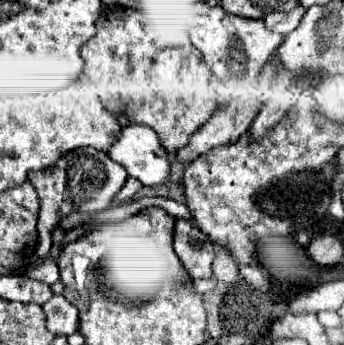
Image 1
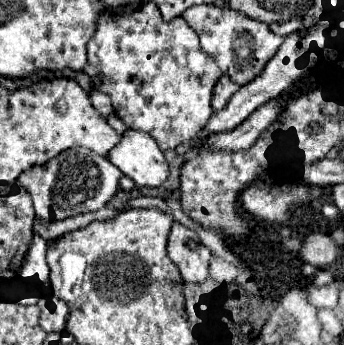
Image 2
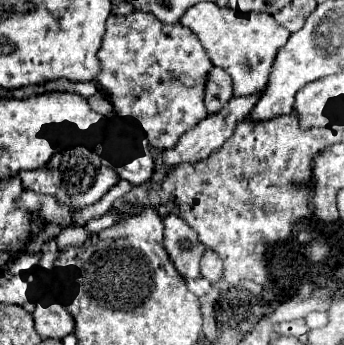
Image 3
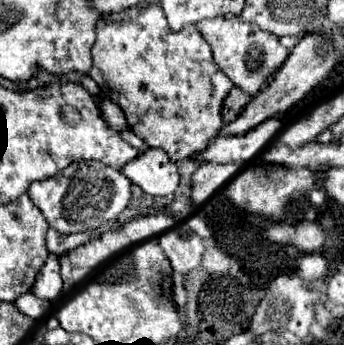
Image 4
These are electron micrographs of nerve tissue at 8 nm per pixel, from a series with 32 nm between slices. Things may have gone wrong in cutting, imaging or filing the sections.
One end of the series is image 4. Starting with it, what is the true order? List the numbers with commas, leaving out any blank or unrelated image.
4, 2, 1, 3

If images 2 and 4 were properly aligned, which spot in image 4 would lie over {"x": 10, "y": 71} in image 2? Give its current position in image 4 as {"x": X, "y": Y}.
{"x": 16, "y": 77}

